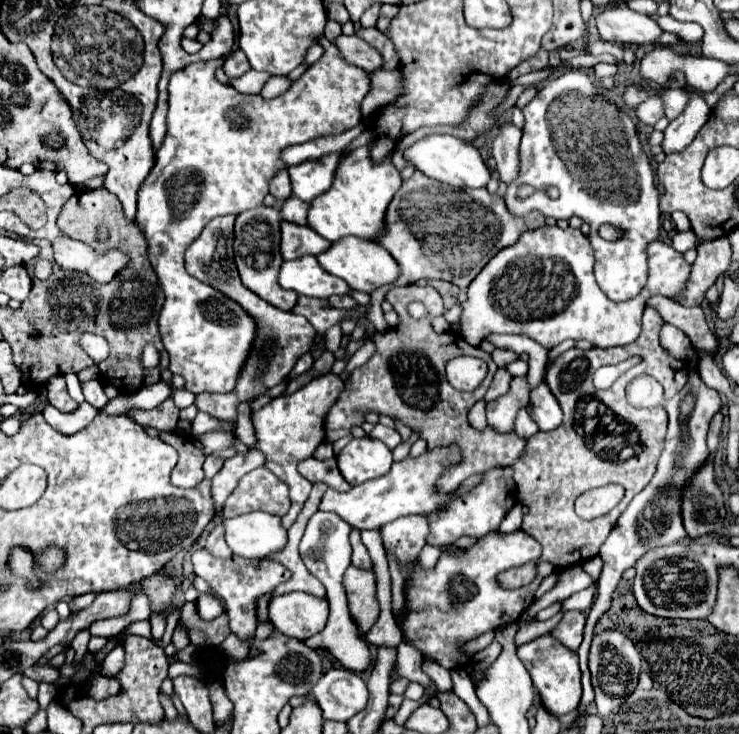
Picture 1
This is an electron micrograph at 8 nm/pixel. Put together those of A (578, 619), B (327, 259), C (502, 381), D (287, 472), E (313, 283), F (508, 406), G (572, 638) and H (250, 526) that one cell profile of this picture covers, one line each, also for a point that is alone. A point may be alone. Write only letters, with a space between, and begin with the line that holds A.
A G
B
C
D
E
F
H

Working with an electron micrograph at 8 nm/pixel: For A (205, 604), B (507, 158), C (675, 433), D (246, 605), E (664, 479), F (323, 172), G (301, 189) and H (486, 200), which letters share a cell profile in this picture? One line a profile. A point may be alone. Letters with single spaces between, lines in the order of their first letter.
A
B
C E
D
F G
H

